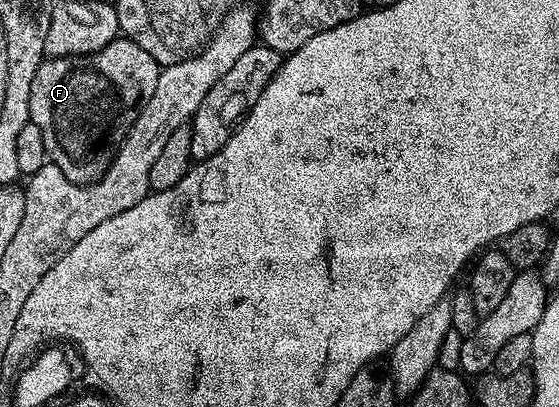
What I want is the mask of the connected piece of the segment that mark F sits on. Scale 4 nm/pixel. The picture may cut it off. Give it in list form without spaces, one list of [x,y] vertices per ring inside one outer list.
[[[127,37],[113,39],[92,56],[55,55],[42,60],[32,80],[30,121],[40,125],[49,162],[55,163],[73,183],[95,183],[114,160],[115,140],[94,135],[129,135],[138,109],[156,90],[160,65]]]

